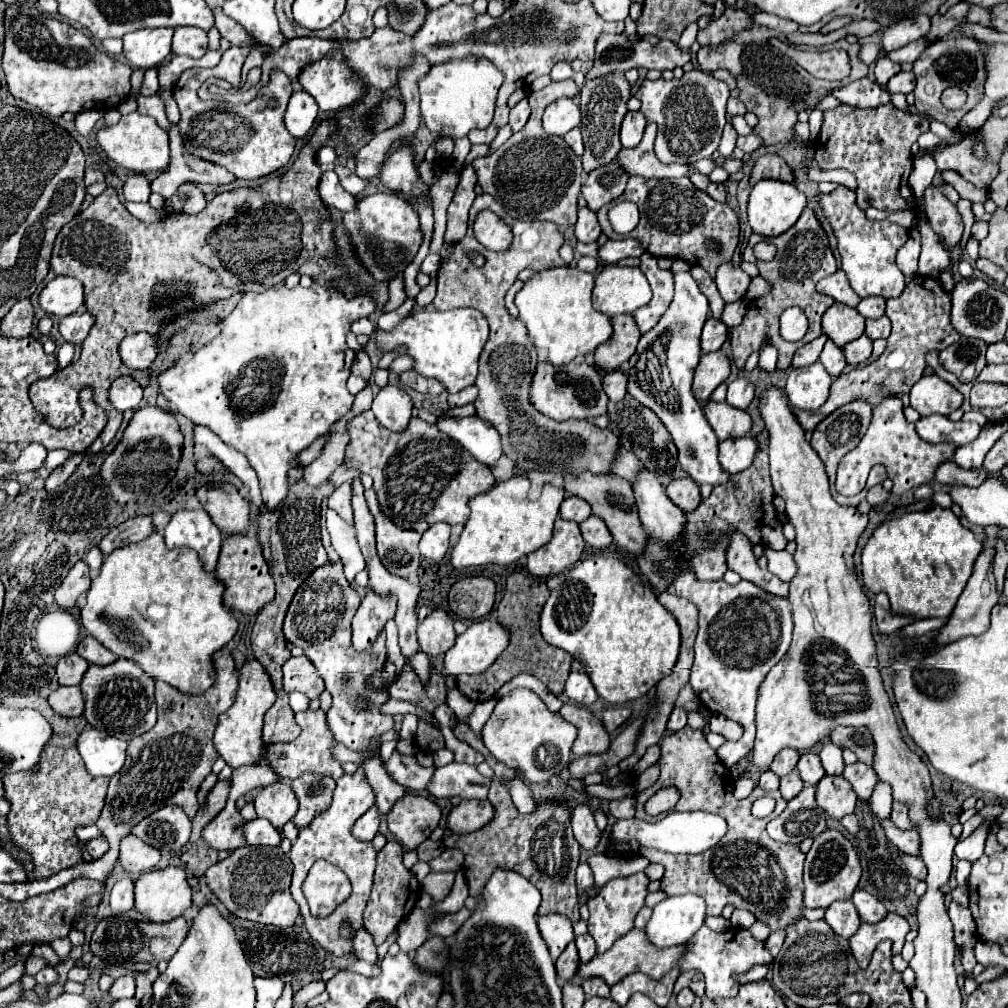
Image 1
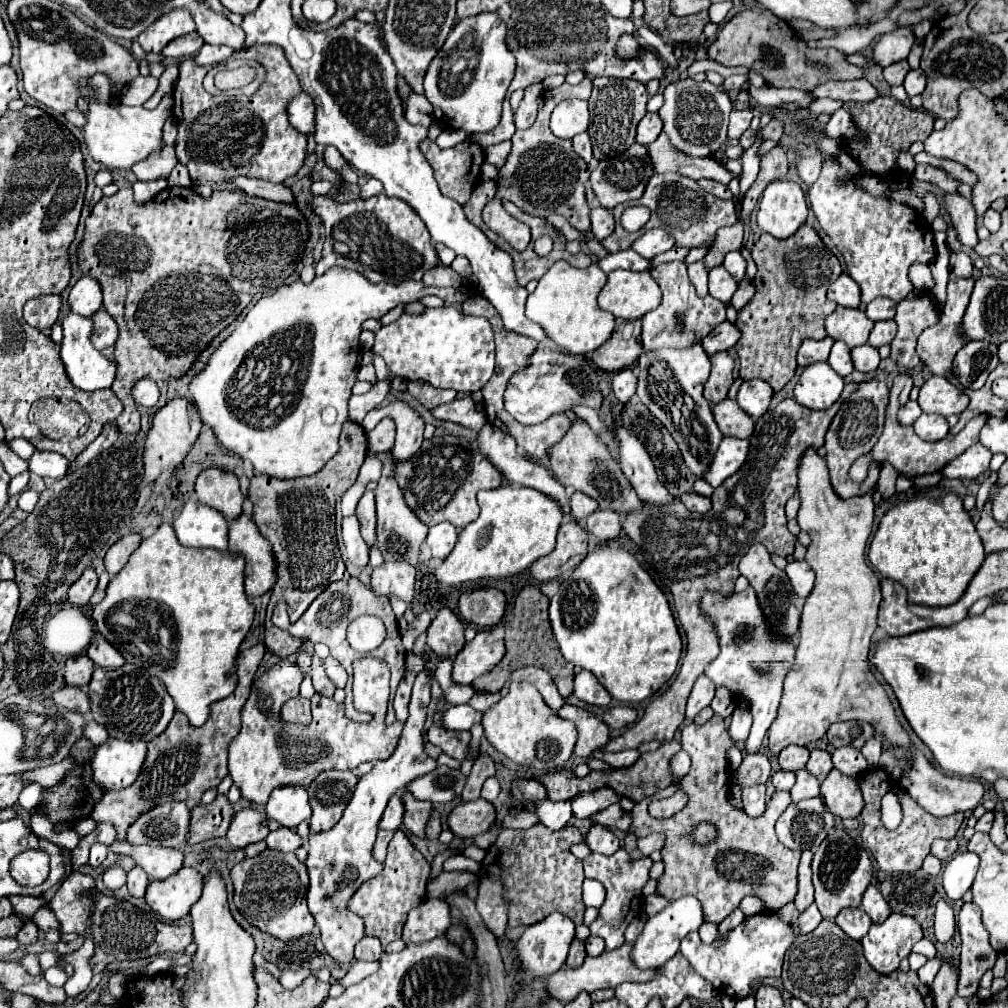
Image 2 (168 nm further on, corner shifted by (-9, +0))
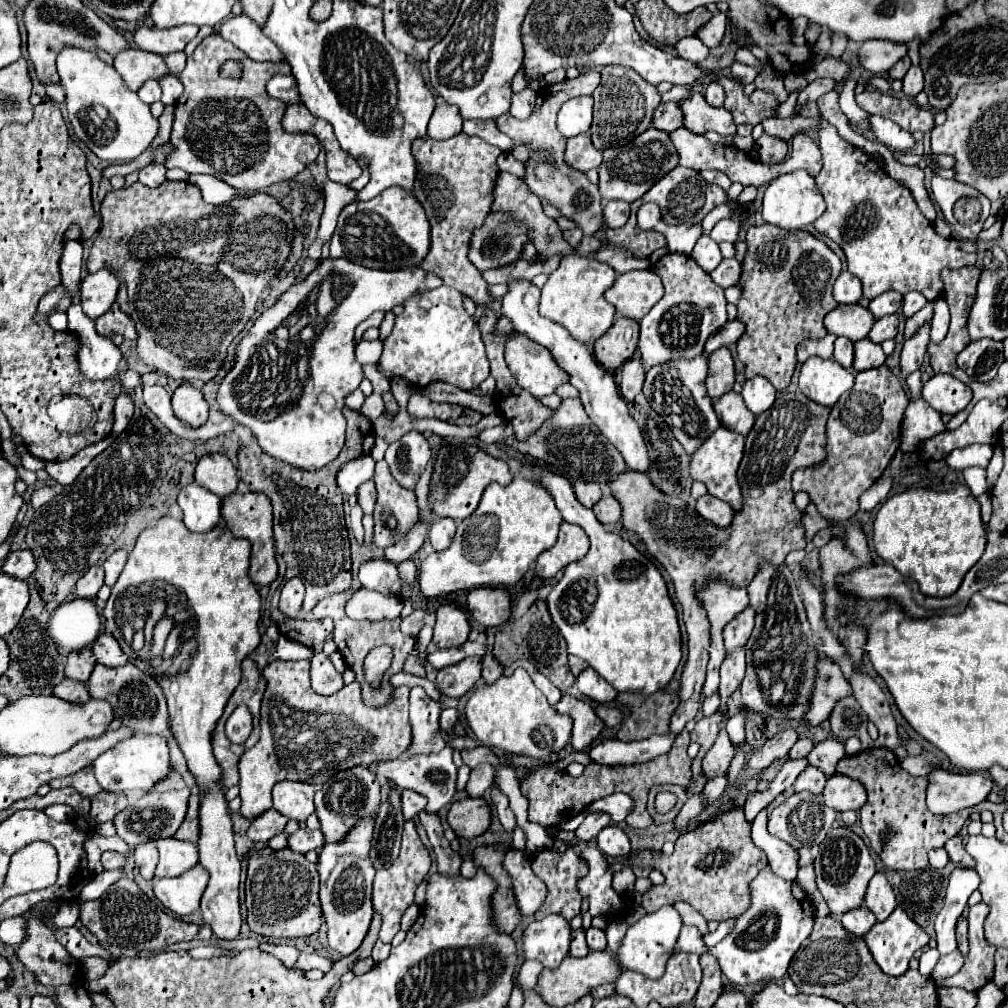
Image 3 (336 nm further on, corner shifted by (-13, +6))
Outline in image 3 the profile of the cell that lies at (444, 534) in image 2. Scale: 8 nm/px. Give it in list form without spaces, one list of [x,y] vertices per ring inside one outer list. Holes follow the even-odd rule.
[[[435,518],[431,530],[429,530],[429,540],[431,540],[431,546],[435,550],[445,550],[453,536],[455,536],[455,522],[451,518]]]

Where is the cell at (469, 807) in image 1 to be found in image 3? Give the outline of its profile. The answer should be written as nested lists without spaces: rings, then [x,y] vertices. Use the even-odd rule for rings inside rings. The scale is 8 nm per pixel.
[[[463,798],[451,804],[447,814],[449,826],[455,830],[457,838],[477,838],[491,824],[491,808],[483,798]]]

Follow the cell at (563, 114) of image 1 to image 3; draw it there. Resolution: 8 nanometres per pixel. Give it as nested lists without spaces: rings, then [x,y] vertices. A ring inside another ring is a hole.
[[[579,96],[565,102],[557,116],[557,128],[565,138],[583,134],[591,126],[591,110],[593,110],[593,98],[591,96]]]

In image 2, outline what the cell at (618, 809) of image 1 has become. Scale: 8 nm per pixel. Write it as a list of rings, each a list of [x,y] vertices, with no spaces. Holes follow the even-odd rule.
[[[611,804],[609,808],[593,814],[591,820],[597,822],[597,824],[603,824],[603,826],[627,832],[629,826],[631,826],[631,822],[633,822],[633,816],[631,816],[631,812],[625,812],[619,804]]]

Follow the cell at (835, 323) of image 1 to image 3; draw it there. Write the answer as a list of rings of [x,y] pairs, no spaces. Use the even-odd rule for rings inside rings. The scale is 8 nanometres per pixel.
[[[861,304],[837,306],[835,310],[829,312],[829,316],[825,316],[827,332],[831,332],[835,336],[845,336],[853,342],[867,338],[873,324],[875,324],[873,314],[867,308],[863,308]]]

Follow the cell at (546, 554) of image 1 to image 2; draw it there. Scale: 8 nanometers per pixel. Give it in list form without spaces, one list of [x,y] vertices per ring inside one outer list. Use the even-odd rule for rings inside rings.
[[[563,522],[557,532],[557,546],[551,554],[539,558],[531,566],[531,576],[539,582],[559,578],[567,570],[575,570],[587,556],[589,532],[577,522]]]

